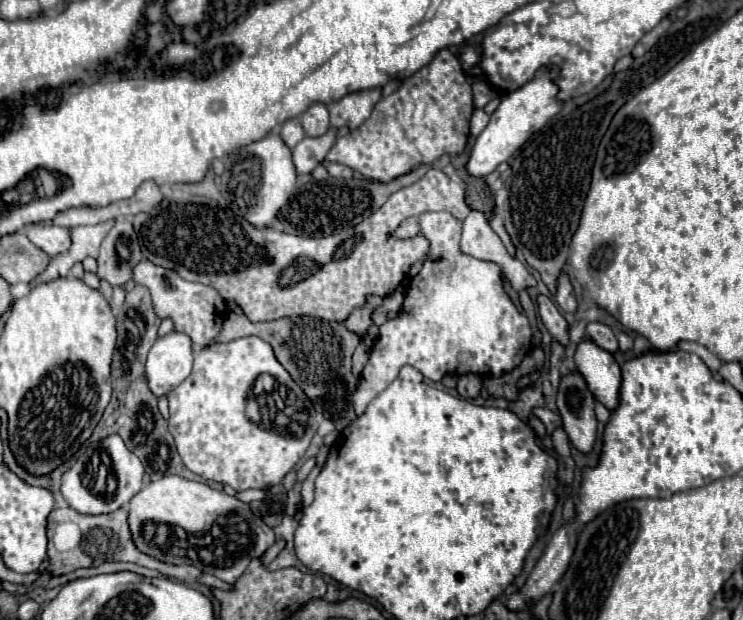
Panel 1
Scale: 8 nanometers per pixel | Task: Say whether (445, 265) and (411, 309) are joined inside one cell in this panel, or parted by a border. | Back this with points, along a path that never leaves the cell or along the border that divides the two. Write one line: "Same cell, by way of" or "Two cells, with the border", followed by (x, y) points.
Same cell, by way of (440, 295)

